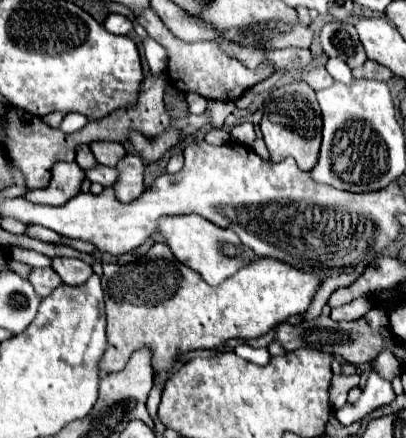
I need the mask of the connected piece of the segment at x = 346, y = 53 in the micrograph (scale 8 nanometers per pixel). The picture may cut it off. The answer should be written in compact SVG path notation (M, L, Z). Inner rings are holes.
M344 21L326 23L320 33L320 41L330 57L344 59L348 67L358 67L368 59L352 23Z

